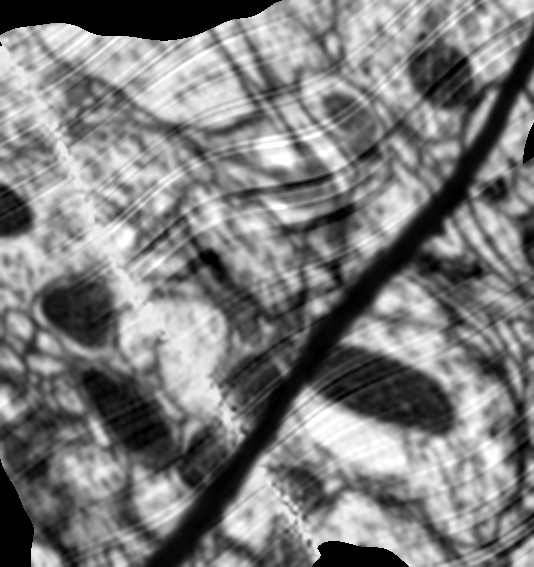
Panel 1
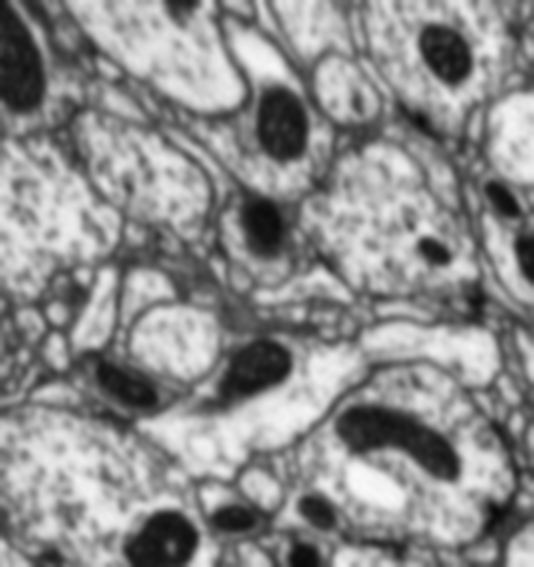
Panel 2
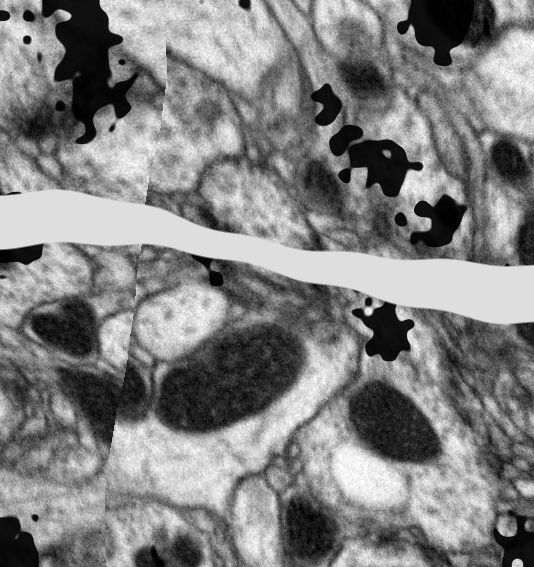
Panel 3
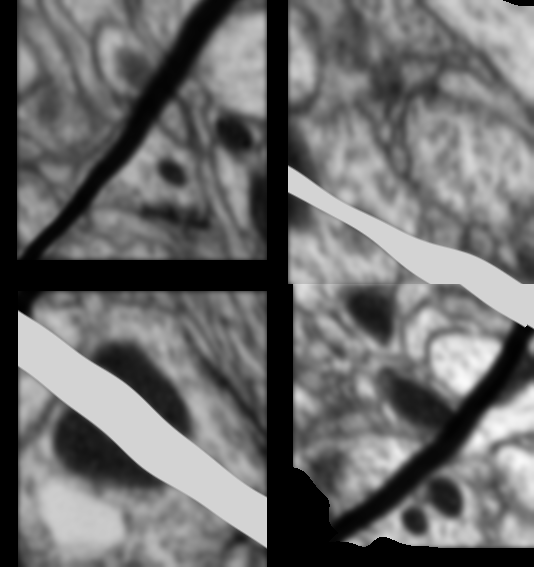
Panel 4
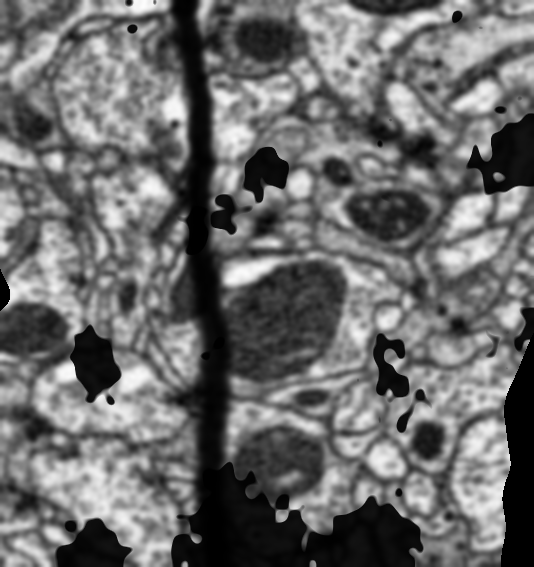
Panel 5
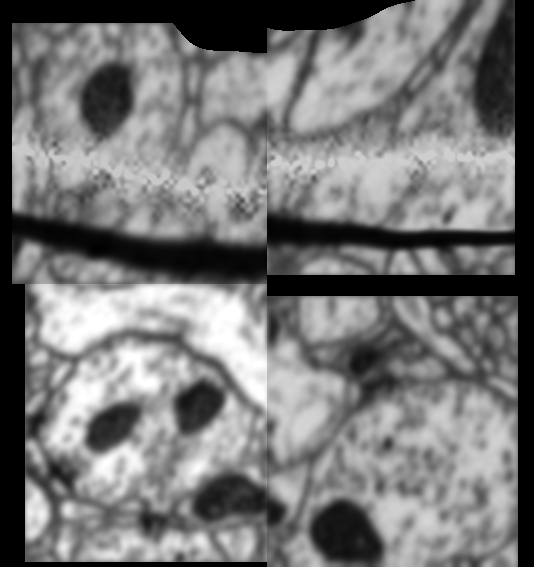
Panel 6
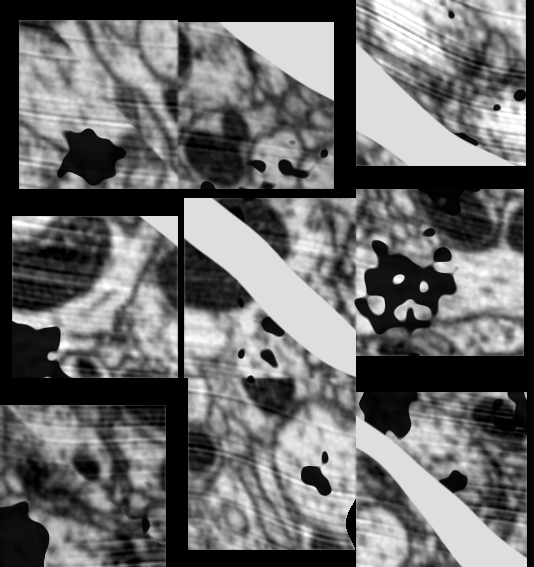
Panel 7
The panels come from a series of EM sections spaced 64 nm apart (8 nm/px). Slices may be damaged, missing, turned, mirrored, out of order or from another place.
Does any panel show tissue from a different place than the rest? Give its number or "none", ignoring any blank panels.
5

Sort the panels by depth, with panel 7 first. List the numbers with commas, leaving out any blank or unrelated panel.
7, 3, 1, 4, 2, 6

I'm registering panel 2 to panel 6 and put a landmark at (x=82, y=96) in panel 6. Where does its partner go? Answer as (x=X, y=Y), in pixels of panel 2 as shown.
(x=470, y=51)

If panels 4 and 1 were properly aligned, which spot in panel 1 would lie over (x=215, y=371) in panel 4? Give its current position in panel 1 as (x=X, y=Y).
(x=498, y=369)

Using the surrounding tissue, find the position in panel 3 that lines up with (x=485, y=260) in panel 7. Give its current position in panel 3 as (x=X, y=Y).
(x=143, y=435)

